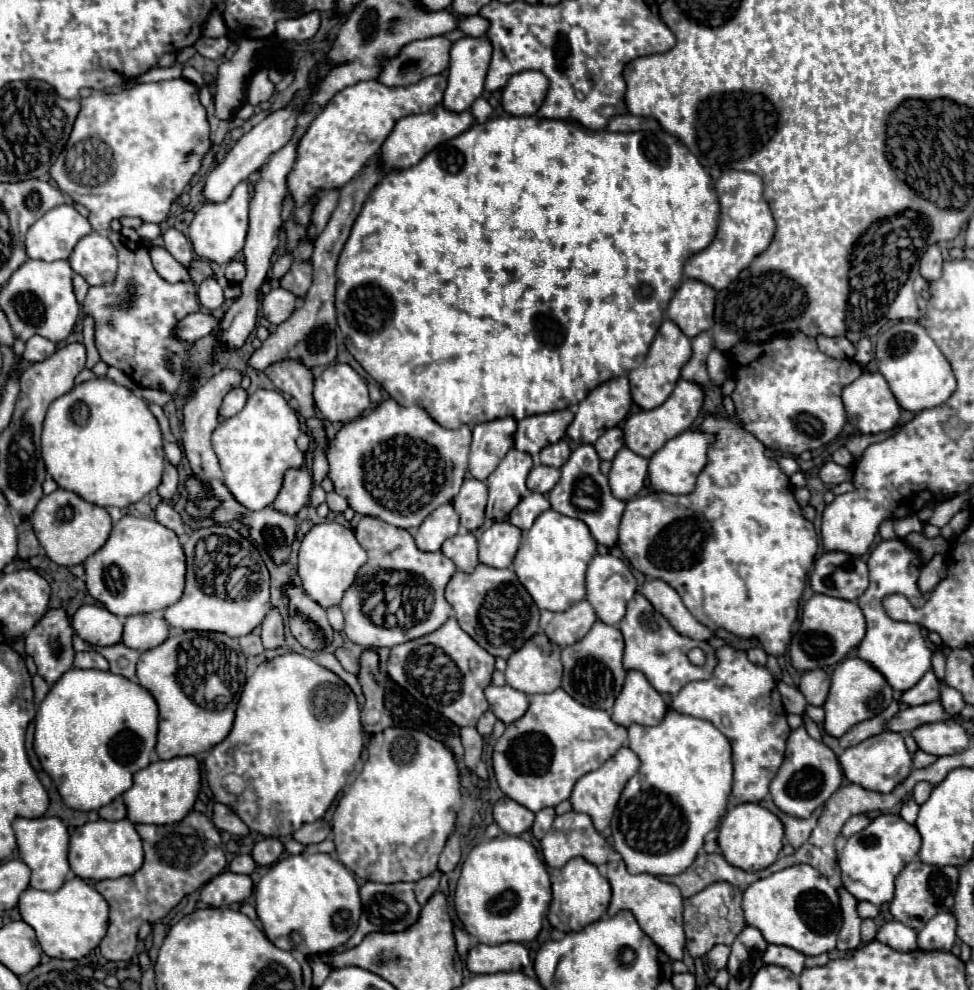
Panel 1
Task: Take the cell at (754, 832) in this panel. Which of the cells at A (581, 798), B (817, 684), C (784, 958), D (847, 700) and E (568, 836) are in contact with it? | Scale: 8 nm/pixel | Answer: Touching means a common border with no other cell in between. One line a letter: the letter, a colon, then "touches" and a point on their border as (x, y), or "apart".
A: apart
B: apart
C: apart
D: apart
E: apart

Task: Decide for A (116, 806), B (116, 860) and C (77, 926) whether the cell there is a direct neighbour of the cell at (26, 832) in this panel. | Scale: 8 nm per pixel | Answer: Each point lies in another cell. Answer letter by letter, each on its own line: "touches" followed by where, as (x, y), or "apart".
A: apart
B: touches (67, 853)
C: touches (49, 891)

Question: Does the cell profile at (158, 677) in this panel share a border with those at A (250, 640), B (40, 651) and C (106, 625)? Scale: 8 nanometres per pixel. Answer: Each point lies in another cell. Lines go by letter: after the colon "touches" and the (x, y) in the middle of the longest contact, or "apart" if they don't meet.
A: touches (241, 648)
B: apart
C: apart

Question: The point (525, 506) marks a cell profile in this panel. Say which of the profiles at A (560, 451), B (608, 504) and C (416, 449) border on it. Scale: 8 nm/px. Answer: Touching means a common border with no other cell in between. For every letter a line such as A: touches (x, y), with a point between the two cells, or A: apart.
A: apart
B: touches (549, 501)
C: apart

